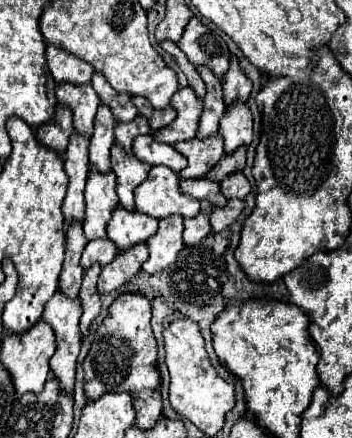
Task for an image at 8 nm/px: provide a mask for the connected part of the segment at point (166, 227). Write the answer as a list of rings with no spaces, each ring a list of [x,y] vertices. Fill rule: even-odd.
[[[169,216],[159,220],[159,230],[153,238],[149,238],[149,258],[143,262],[143,270],[149,274],[157,274],[163,268],[171,266],[183,248],[183,218]]]

